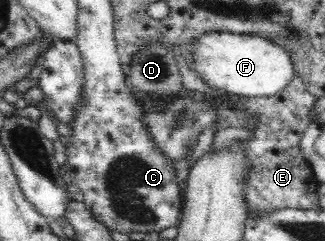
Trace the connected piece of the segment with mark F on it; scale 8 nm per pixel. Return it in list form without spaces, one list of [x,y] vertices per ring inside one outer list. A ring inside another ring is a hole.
[[[202,34],[194,44],[193,58],[193,68],[204,82],[213,90],[224,90],[233,97],[269,98],[279,94],[297,76],[288,51],[256,34]]]

